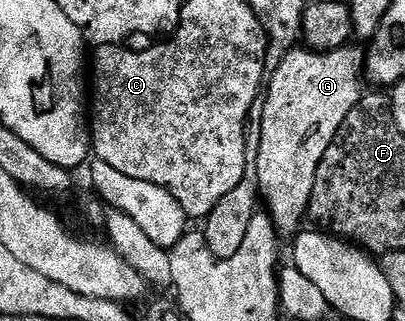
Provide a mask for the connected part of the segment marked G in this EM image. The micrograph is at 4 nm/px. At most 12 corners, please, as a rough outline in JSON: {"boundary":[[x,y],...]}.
{"boundary":[[293,49],[266,80],[255,164],[280,236],[365,94],[365,51]]}

